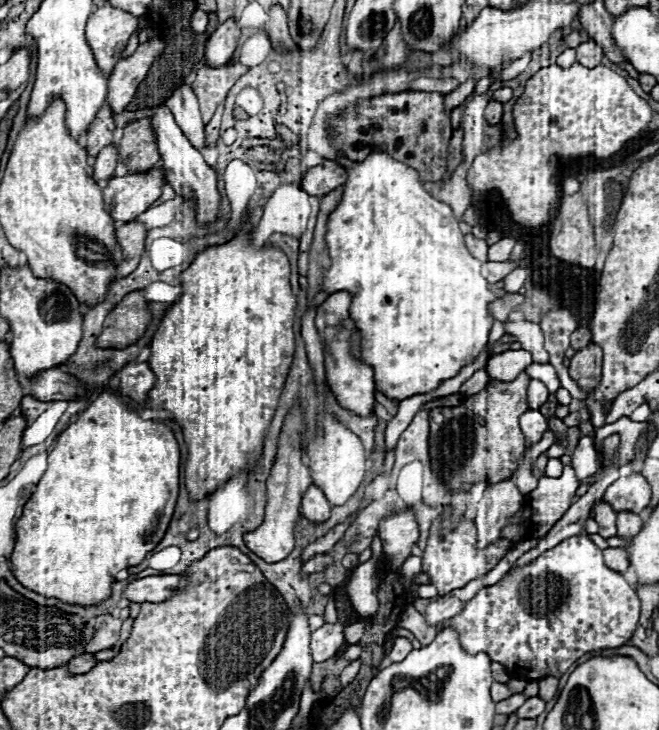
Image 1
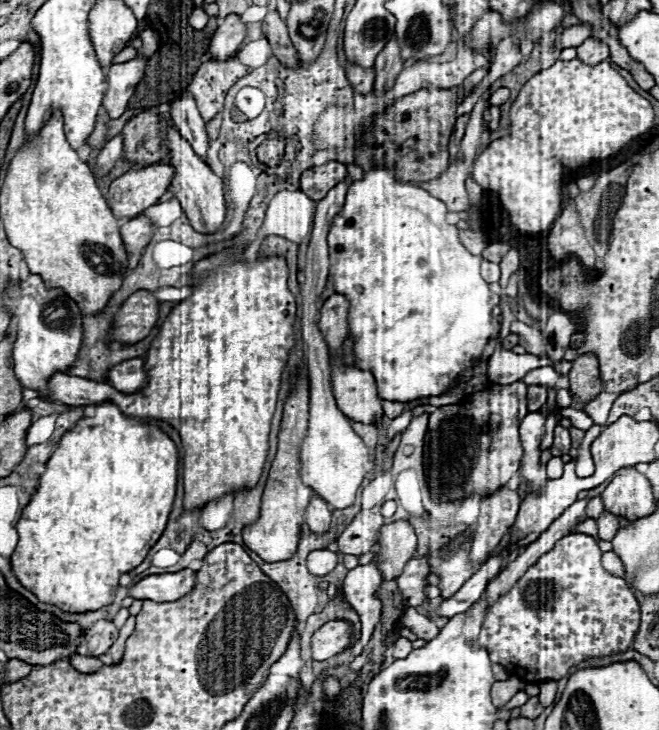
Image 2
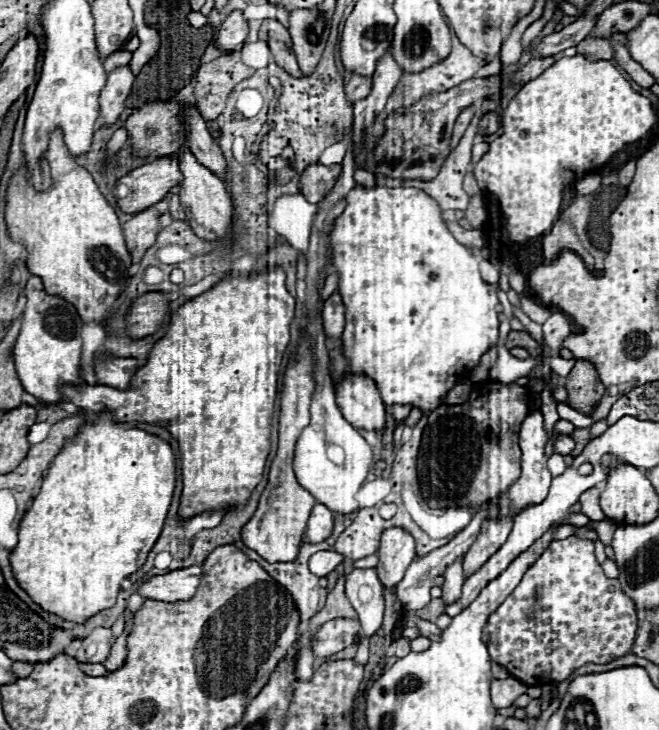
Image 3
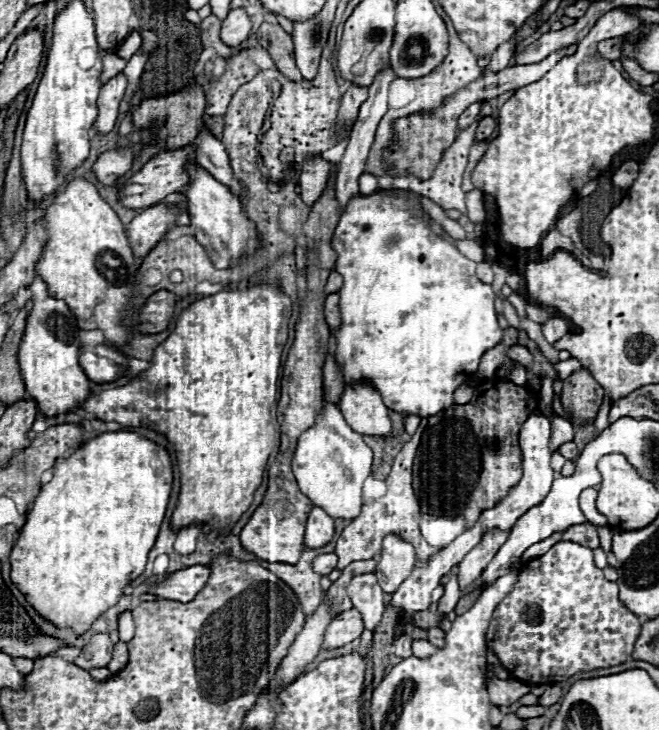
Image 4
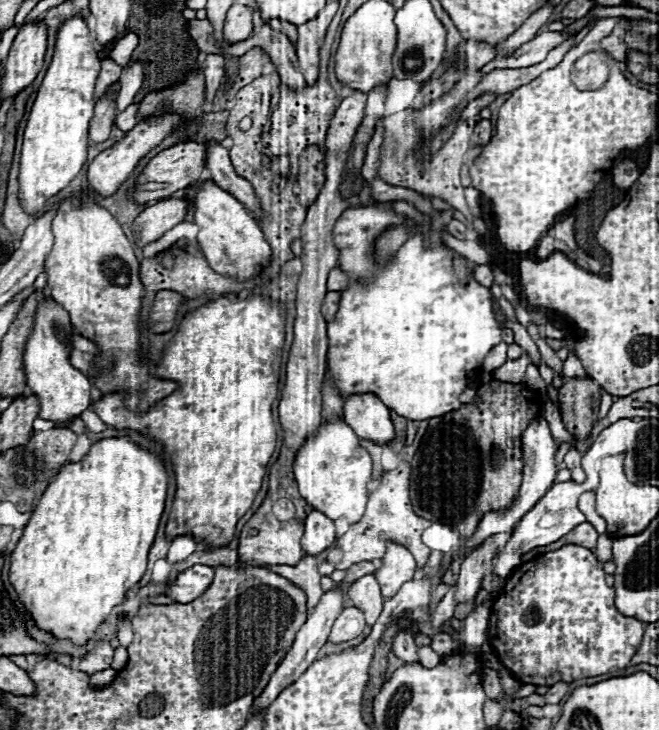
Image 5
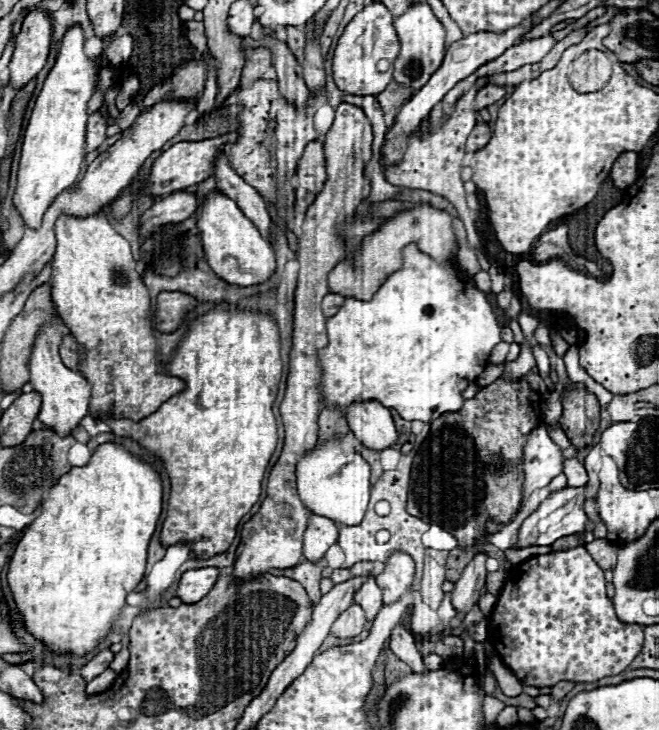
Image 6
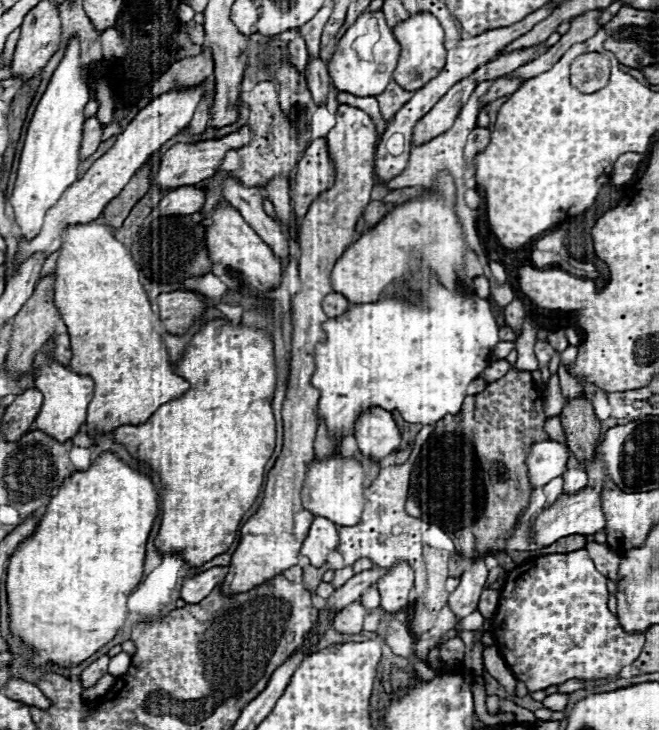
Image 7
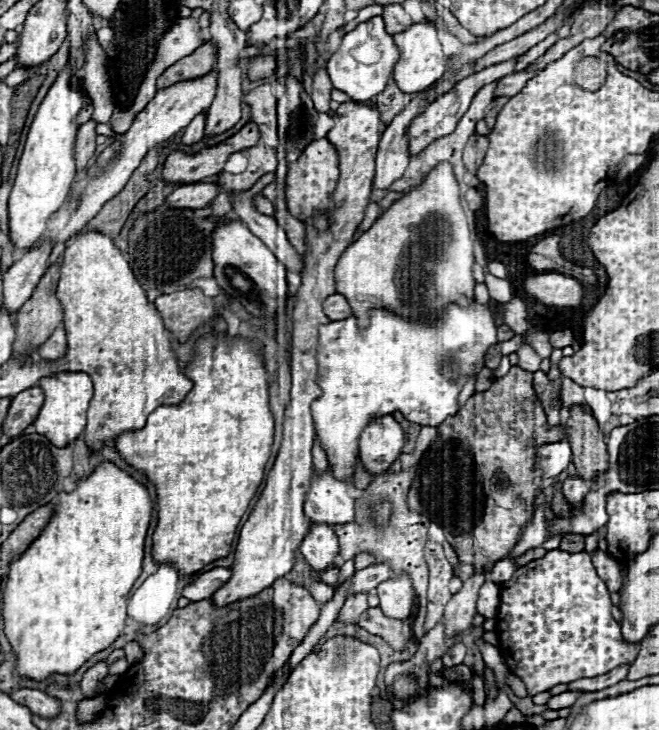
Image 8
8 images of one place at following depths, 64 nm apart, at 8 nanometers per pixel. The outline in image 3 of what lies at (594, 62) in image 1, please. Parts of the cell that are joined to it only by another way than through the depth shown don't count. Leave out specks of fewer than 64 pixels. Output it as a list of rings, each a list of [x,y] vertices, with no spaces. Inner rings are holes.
[[[596,38],[596,40],[584,40],[578,44],[578,52],[584,56],[592,56],[594,60],[612,60],[614,52],[608,40]]]

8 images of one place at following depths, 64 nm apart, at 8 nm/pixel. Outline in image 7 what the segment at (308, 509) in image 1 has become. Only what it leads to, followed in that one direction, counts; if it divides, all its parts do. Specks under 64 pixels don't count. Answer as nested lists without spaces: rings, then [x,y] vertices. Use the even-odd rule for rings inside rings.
[[[314,518],[300,552],[310,560],[312,566],[320,568],[326,564],[328,554],[336,548],[338,548],[338,530],[334,522],[326,518]]]

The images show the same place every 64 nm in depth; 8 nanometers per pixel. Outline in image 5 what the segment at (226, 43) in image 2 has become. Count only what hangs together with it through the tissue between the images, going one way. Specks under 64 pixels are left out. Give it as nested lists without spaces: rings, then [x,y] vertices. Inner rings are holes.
[[[234,2],[224,24],[224,38],[228,42],[242,42],[252,34],[252,8]]]

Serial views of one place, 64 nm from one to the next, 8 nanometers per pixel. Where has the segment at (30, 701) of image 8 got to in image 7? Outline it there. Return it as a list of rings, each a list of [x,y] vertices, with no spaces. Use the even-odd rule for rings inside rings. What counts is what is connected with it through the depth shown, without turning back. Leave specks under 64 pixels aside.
[[[10,680],[2,690],[4,690],[4,694],[8,694],[8,698],[16,698],[18,702],[24,702],[28,706],[36,706],[38,710],[48,710],[48,706],[52,704],[40,692],[38,686],[28,684],[24,680]]]

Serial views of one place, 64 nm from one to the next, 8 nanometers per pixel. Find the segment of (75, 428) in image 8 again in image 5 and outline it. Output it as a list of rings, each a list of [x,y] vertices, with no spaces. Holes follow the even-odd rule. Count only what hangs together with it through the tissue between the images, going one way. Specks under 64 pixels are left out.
[[[46,298],[38,308],[34,330],[24,350],[24,370],[28,376],[28,388],[32,390],[32,394],[40,398],[38,416],[42,420],[56,422],[58,426],[68,426],[68,422],[78,418],[84,410],[88,410],[92,402],[90,400],[92,384],[88,376],[72,368],[68,360],[70,350],[72,350],[72,338],[74,338],[74,328],[70,324],[68,314],[52,298]]]

